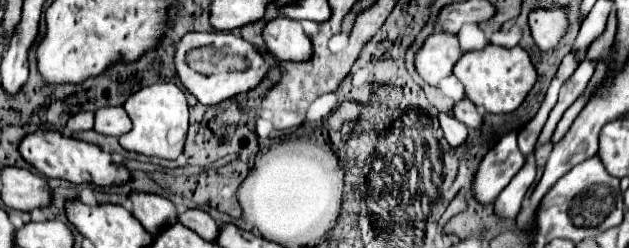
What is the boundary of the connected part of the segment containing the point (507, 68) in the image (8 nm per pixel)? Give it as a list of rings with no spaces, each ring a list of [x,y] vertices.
[[[488,44],[484,50],[466,52],[454,66],[454,76],[464,84],[466,96],[476,106],[482,106],[488,114],[514,112],[526,100],[538,78],[536,66],[532,64],[530,54],[524,48],[502,48],[494,44]]]

